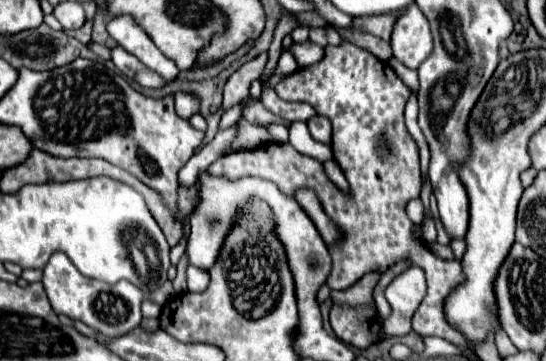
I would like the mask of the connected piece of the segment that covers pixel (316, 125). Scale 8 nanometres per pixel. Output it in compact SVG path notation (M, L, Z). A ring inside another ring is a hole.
M313 116L307 122L307 126L309 126L309 132L315 140L319 140L323 144L331 142L331 122L325 116Z

